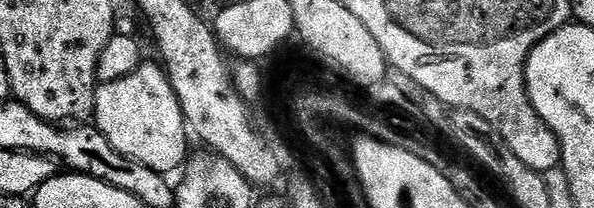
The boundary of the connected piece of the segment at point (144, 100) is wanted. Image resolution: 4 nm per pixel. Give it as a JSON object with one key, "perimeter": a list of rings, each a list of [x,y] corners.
{"perimeter":[[[144,61],[121,81],[99,83],[95,89],[94,126],[127,159],[136,159],[154,171],[172,173],[188,162],[189,128],[183,122],[183,110],[173,93],[167,72],[158,62]]]}

